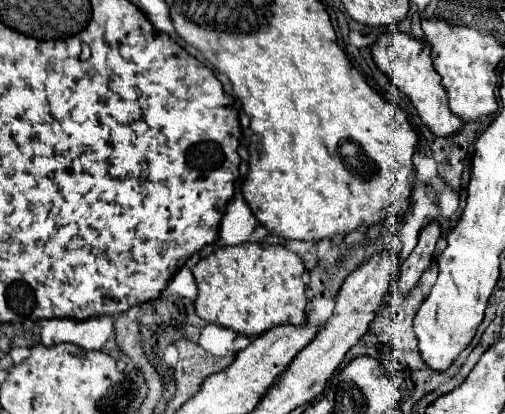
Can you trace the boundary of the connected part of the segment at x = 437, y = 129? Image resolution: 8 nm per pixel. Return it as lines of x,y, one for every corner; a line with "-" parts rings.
390,32
379,36
379,40
371,46
371,54
377,68
385,72
391,78
391,82
411,100
419,118
423,120
425,126
429,126
433,134
453,136
463,128
463,122
459,120
459,116
453,116
453,112
449,112
445,90
441,88
441,78
433,68
431,48
427,42
413,38
409,33

